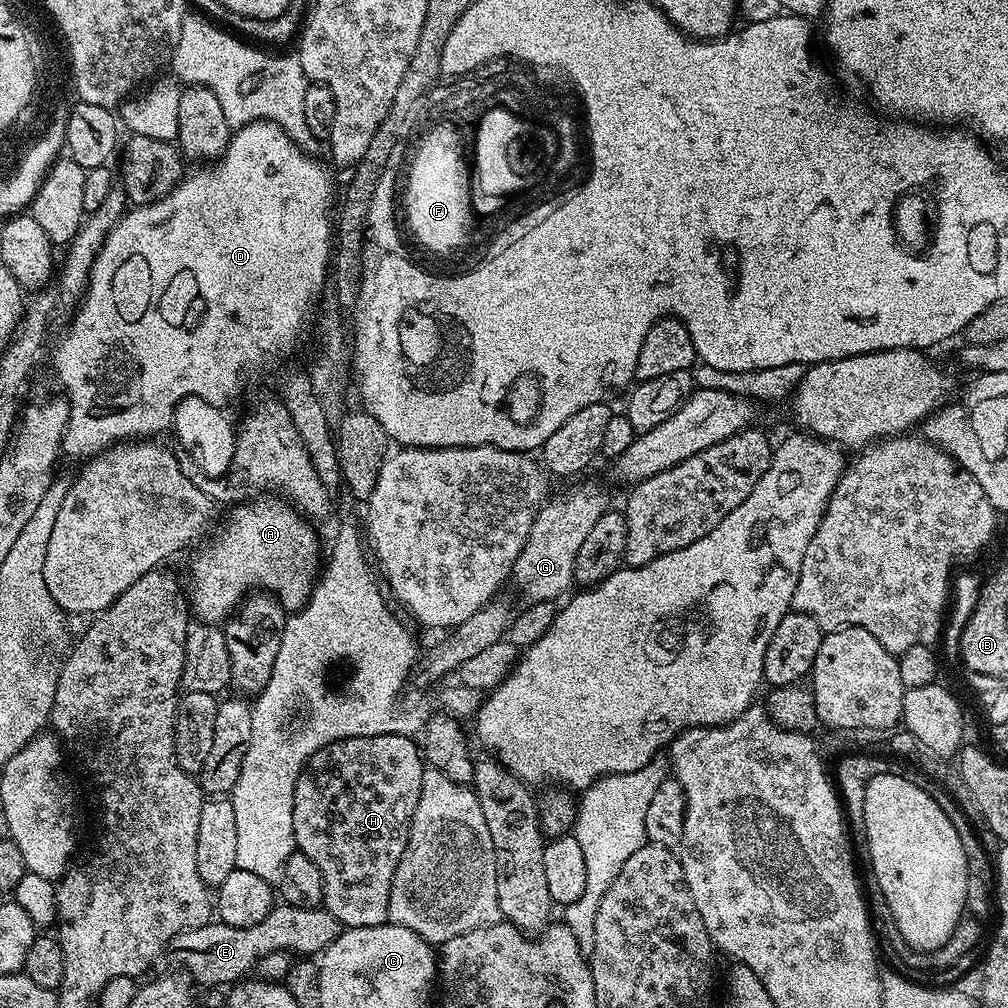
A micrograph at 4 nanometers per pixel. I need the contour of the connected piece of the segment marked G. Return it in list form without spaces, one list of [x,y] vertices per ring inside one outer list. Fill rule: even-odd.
[[[576,488],[573,492],[566,492],[562,496],[553,495],[551,499],[545,503],[541,508],[540,513],[534,518],[534,526],[530,530],[530,534],[526,538],[526,546],[522,546],[522,554],[518,554],[518,558],[512,567],[512,575],[510,577],[511,583],[516,583],[516,588],[525,596],[525,601],[528,602],[542,602],[543,600],[551,600],[553,602],[559,601],[559,596],[567,590],[568,587],[573,587],[574,584],[574,558],[578,558],[578,549],[582,547],[582,542],[590,534],[590,529],[596,525],[598,518],[602,518],[604,512],[609,511],[610,504],[608,504],[608,496],[604,492],[595,492],[592,488]]]

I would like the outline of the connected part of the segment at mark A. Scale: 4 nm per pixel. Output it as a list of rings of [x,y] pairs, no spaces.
[[[256,498],[251,502],[240,502],[229,512],[232,513],[228,516],[228,528],[222,529],[216,537],[213,535],[192,560],[191,615],[205,624],[219,625],[235,613],[245,596],[257,590],[274,594],[285,609],[303,608],[304,603],[312,596],[312,575],[316,572],[316,559],[320,556],[320,544],[312,529],[315,527],[290,504],[278,498]]]

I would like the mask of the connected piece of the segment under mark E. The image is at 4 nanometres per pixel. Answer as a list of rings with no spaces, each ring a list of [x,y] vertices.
[[[282,902],[255,926],[234,928],[229,924],[209,922],[201,928],[179,932],[170,945],[170,956],[172,952],[172,960],[176,963],[173,965],[186,970],[197,985],[232,986],[243,981],[257,962],[272,953],[293,952],[298,956],[323,953],[341,931],[342,926],[323,907],[292,907]]]

